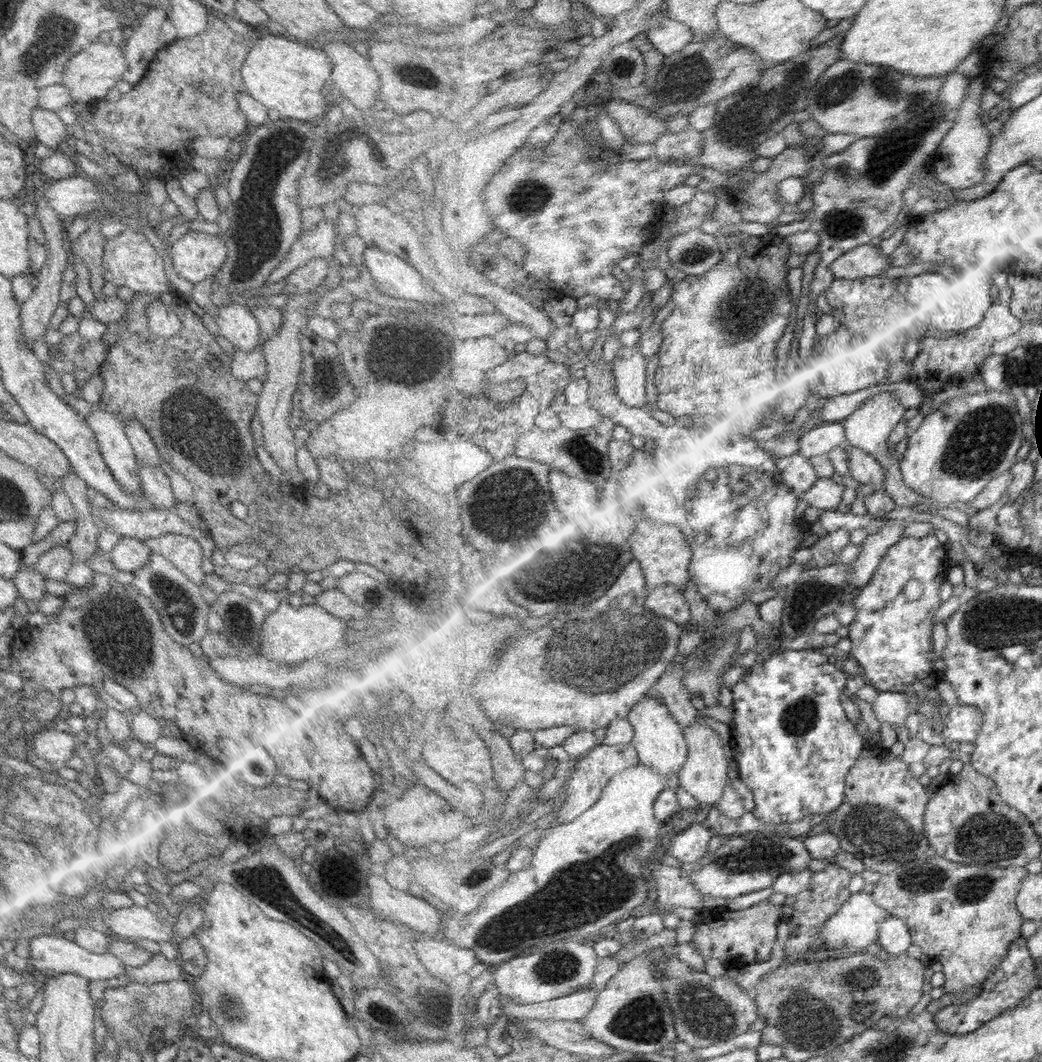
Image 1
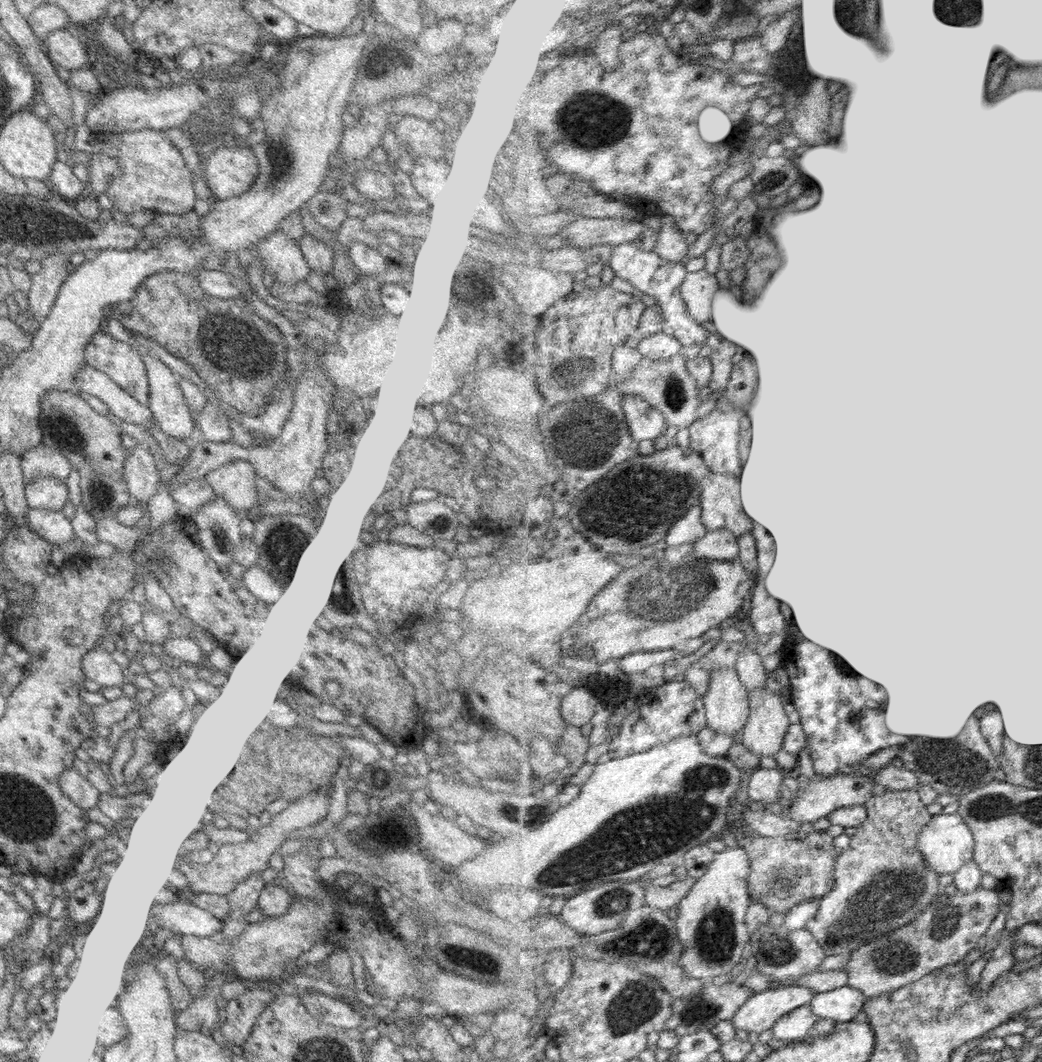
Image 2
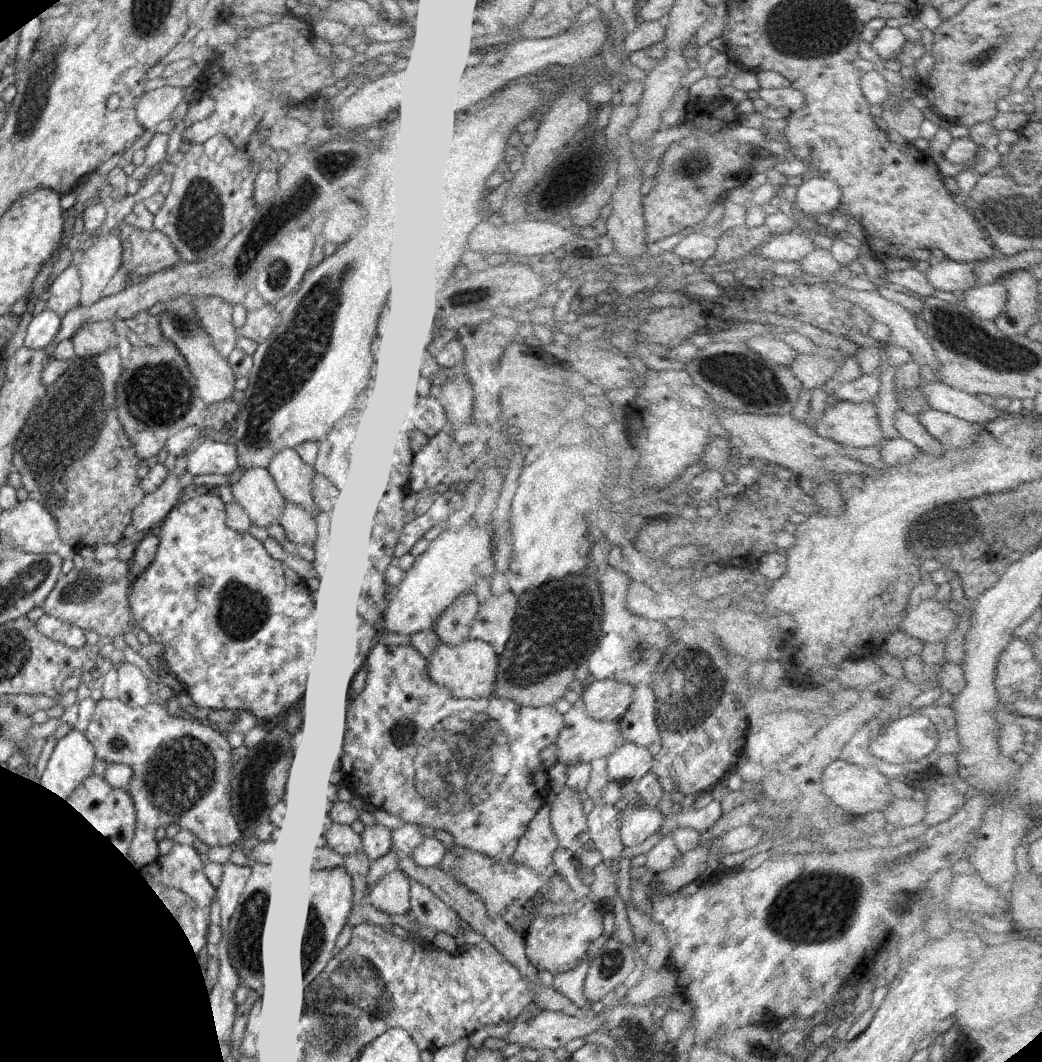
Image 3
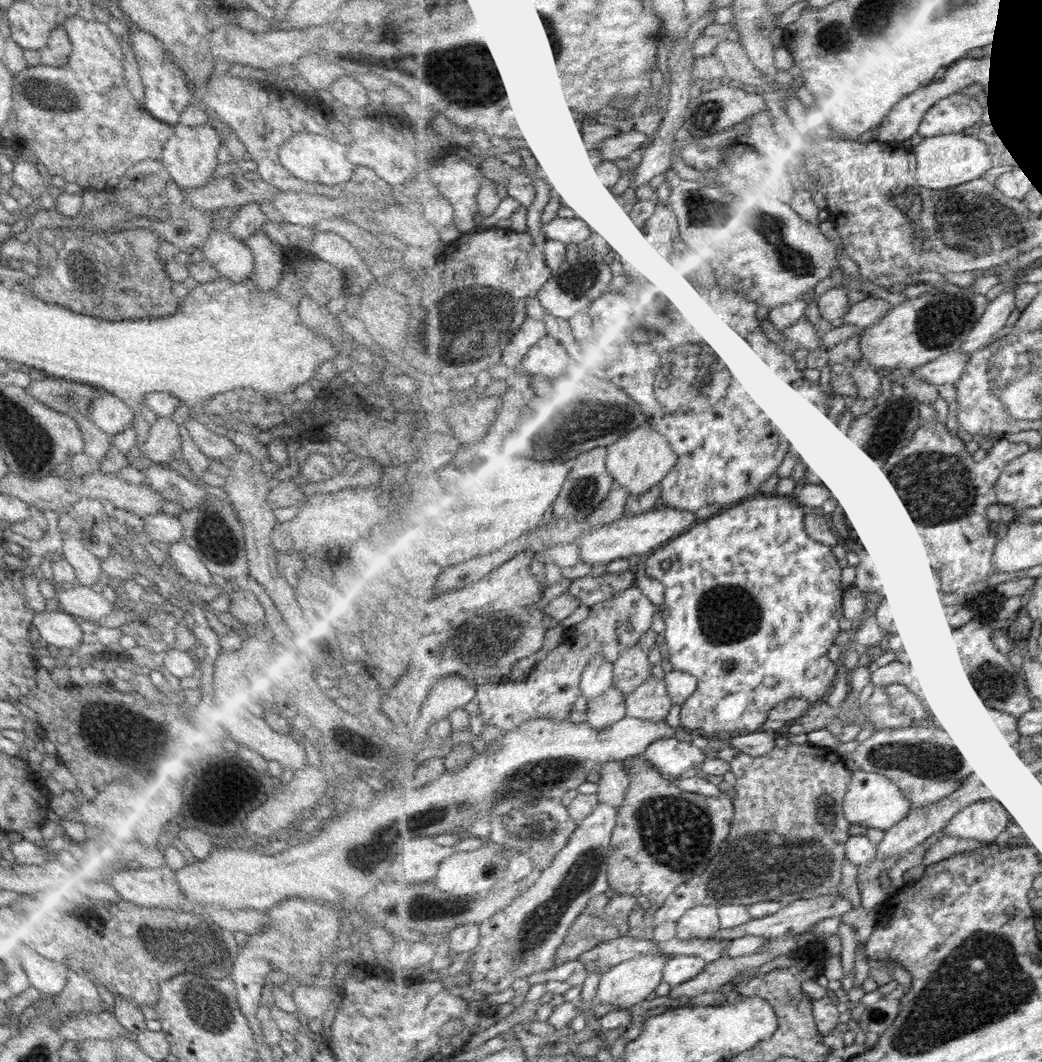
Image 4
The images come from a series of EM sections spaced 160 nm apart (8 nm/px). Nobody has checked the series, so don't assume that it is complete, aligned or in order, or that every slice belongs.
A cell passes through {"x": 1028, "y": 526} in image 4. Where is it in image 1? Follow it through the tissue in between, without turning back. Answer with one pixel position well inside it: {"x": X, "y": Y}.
{"x": 965, "y": 723}

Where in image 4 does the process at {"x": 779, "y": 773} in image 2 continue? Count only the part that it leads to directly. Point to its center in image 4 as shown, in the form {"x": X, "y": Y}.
{"x": 675, "y": 757}

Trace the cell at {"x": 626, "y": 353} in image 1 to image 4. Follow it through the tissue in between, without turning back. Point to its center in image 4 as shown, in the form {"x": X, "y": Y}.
{"x": 569, "y": 231}

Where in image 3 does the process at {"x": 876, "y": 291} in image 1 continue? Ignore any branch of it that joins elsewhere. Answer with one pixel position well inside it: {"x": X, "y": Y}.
{"x": 377, "y": 982}

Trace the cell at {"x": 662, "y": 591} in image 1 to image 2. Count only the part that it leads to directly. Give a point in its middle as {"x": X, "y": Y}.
{"x": 719, "y": 546}

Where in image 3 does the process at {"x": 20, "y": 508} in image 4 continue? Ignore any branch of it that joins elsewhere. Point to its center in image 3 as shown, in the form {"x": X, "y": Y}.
{"x": 950, "y": 274}

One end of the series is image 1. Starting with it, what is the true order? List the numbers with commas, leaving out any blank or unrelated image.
1, 2, 3, 4

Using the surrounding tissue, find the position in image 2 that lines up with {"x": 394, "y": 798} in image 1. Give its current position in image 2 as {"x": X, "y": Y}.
{"x": 456, "y": 738}

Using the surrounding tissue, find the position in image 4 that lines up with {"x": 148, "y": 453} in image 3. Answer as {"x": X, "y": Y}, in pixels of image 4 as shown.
{"x": 716, "y": 791}

